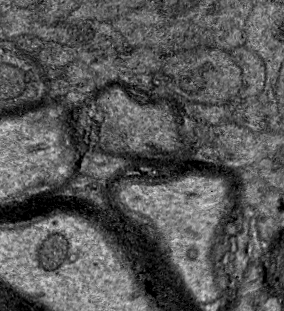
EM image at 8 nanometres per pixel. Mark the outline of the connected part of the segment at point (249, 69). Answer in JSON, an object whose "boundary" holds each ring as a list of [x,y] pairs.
{"boundary":[[[245,46],[236,48],[230,55],[242,70],[242,87],[238,100],[257,98],[265,85],[266,72],[263,61]]]}

